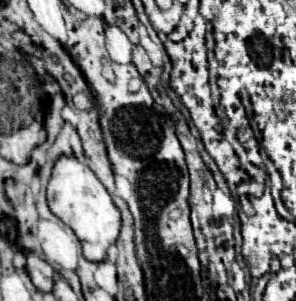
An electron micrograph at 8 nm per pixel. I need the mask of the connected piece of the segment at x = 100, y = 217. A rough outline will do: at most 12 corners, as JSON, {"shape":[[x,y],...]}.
{"shape":[[59,157],[49,209],[105,261],[121,213],[95,173]]}

